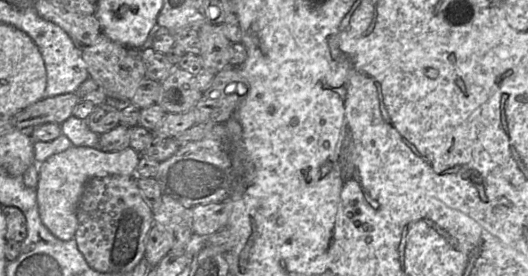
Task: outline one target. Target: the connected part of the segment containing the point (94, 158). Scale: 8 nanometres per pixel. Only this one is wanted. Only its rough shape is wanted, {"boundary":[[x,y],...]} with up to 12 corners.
{"boundary":[[71,146],[39,165],[40,219],[74,238],[88,180],[137,176],[131,146]]}

